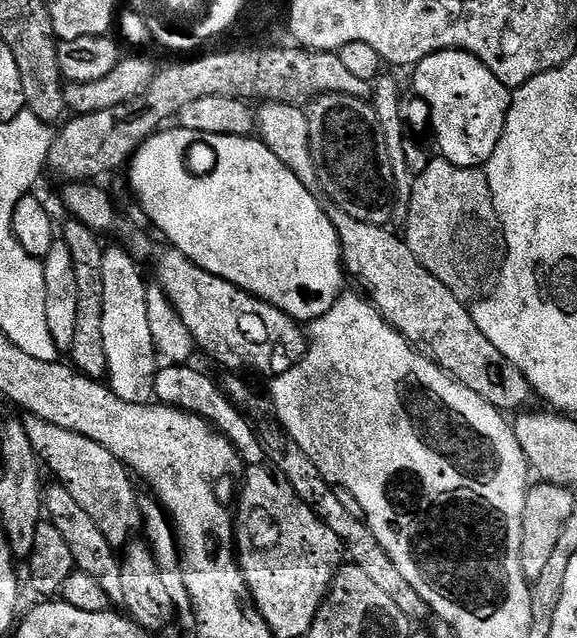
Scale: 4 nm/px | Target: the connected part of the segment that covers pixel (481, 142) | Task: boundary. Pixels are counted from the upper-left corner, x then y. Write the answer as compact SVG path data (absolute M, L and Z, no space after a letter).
M441 50L413 67L414 90L430 109L441 157L460 168L482 168L496 152L510 111L511 91L474 54Z

